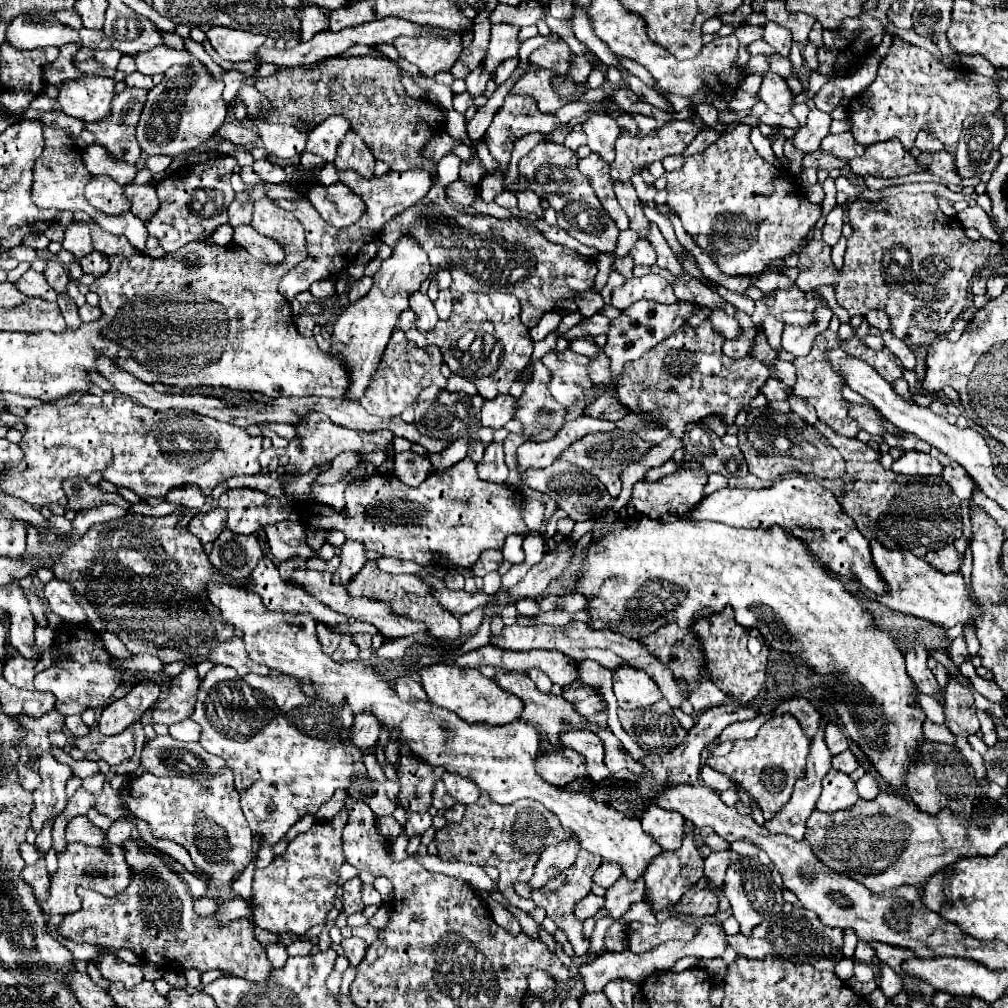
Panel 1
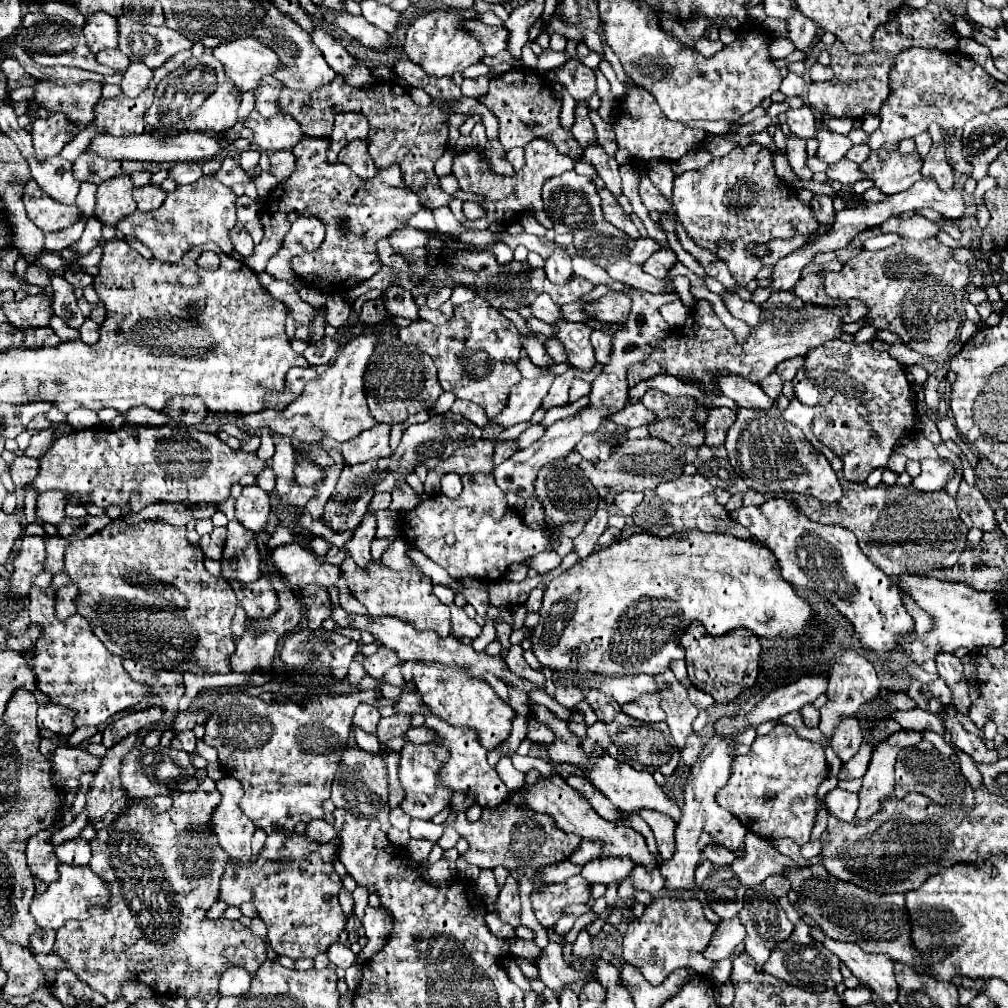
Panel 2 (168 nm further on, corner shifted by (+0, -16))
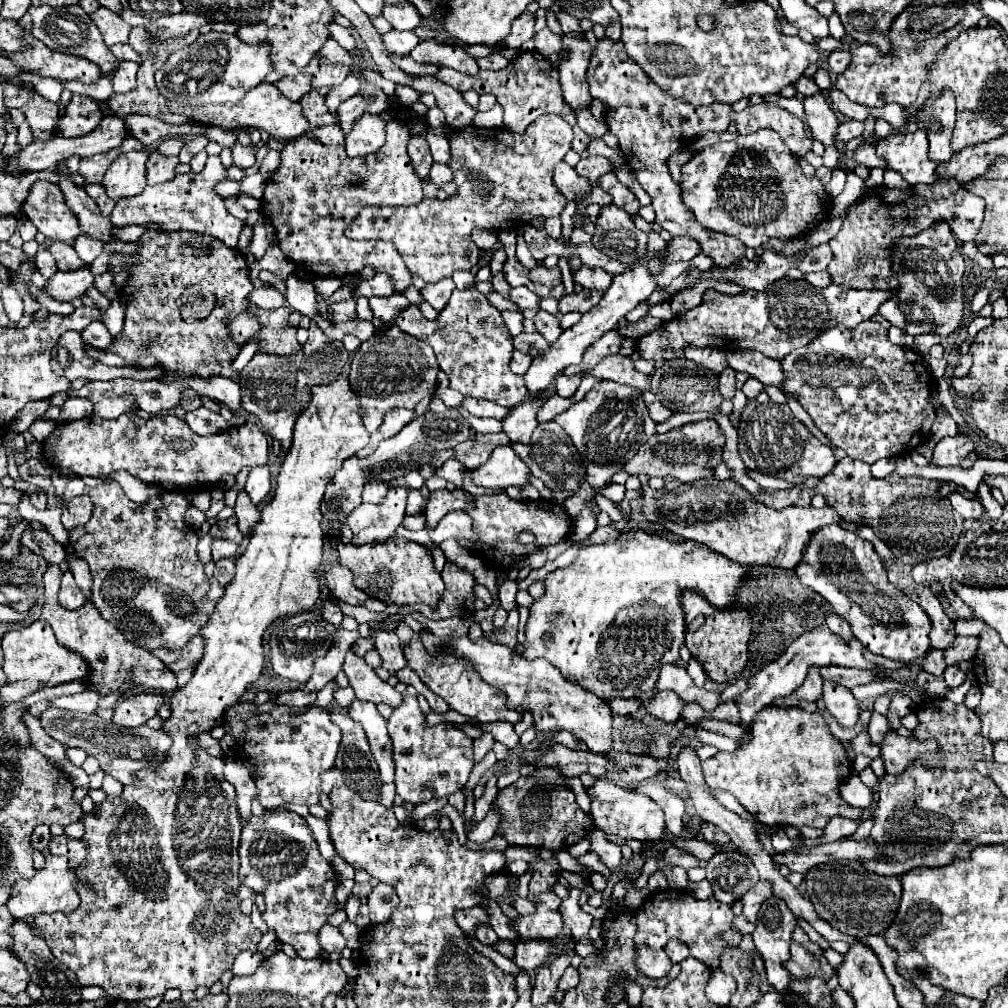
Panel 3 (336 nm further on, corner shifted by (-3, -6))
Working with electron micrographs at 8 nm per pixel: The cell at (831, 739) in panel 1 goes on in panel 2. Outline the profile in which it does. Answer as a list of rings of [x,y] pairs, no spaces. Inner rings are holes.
[[[843,716],[841,724],[837,724],[833,736],[831,736],[831,748],[835,754],[847,762],[861,746],[863,734],[861,734],[861,722],[857,716]]]

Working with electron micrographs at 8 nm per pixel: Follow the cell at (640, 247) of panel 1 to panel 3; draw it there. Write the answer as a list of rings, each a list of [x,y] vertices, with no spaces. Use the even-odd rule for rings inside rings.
[[[680,236],[680,238],[672,238],[668,242],[668,252],[664,262],[680,262],[680,260],[692,260],[696,254],[700,254],[700,246],[696,246],[696,242],[692,238]]]

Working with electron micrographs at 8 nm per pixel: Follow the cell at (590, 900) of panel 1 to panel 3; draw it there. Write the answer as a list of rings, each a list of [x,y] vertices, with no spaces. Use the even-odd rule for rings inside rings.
[[[554,892],[540,894],[540,902],[536,902],[536,914],[534,916],[520,916],[518,920],[512,920],[512,928],[520,932],[520,940],[530,938],[556,938],[564,926],[562,914],[560,914],[562,898]]]

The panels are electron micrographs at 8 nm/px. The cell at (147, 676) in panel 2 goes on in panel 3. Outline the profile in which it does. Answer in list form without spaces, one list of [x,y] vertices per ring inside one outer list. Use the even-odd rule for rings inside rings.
[[[194,636],[182,650],[173,651],[159,648],[152,653],[164,663],[166,656],[172,659],[172,662],[169,664],[166,663],[166,665],[175,673],[178,681],[178,688],[182,688],[194,673],[196,662],[200,660],[200,654],[202,654],[200,636]]]

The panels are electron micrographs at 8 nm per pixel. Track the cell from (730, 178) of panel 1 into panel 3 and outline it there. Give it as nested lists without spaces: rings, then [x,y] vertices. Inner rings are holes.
[[[758,130],[732,142],[716,142],[682,166],[682,198],[696,220],[714,232],[762,246],[774,234],[800,236],[826,218],[828,194],[818,178],[806,178],[774,130]]]

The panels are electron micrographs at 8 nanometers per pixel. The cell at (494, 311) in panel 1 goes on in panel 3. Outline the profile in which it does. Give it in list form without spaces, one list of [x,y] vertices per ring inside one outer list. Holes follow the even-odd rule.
[[[476,286],[464,290],[456,288],[450,302],[436,320],[426,320],[422,312],[412,304],[396,318],[396,324],[404,332],[422,338],[428,346],[432,346],[440,370],[446,372],[452,390],[458,390],[464,396],[492,400],[506,408],[514,408],[526,398],[524,378],[510,370],[514,338],[508,334],[502,312],[496,310],[488,298],[476,290]]]

